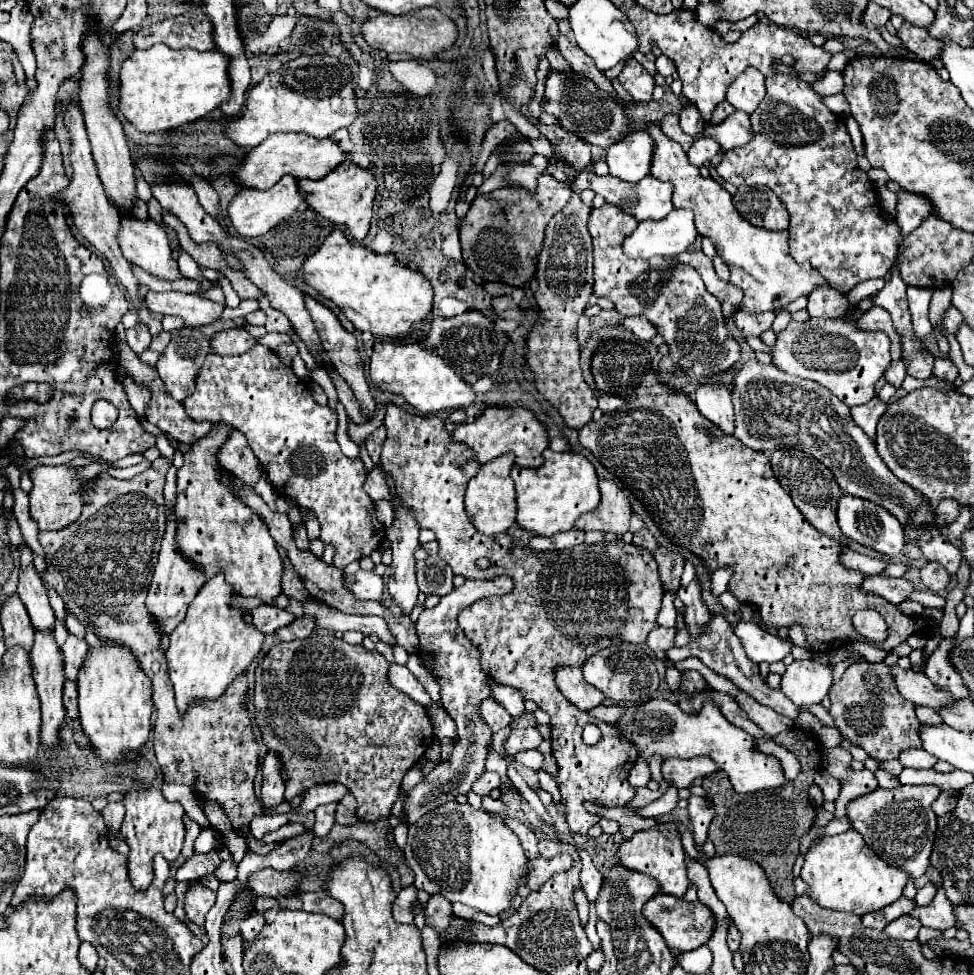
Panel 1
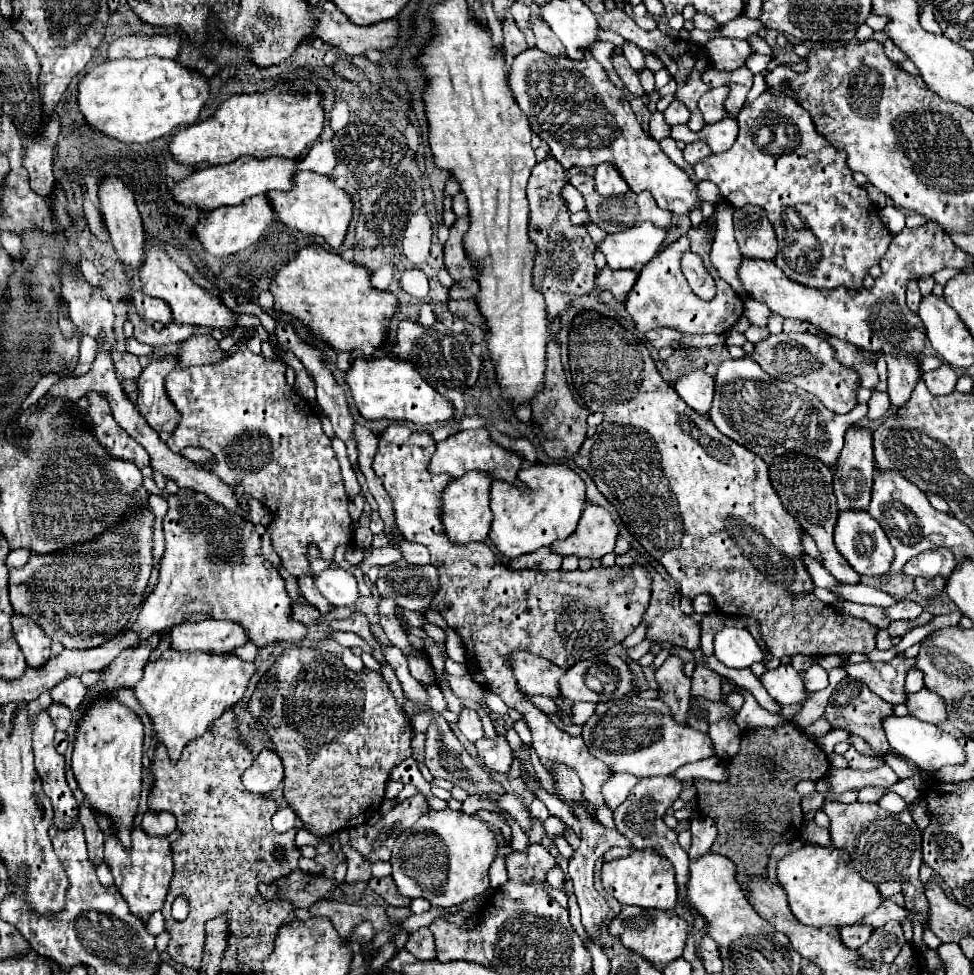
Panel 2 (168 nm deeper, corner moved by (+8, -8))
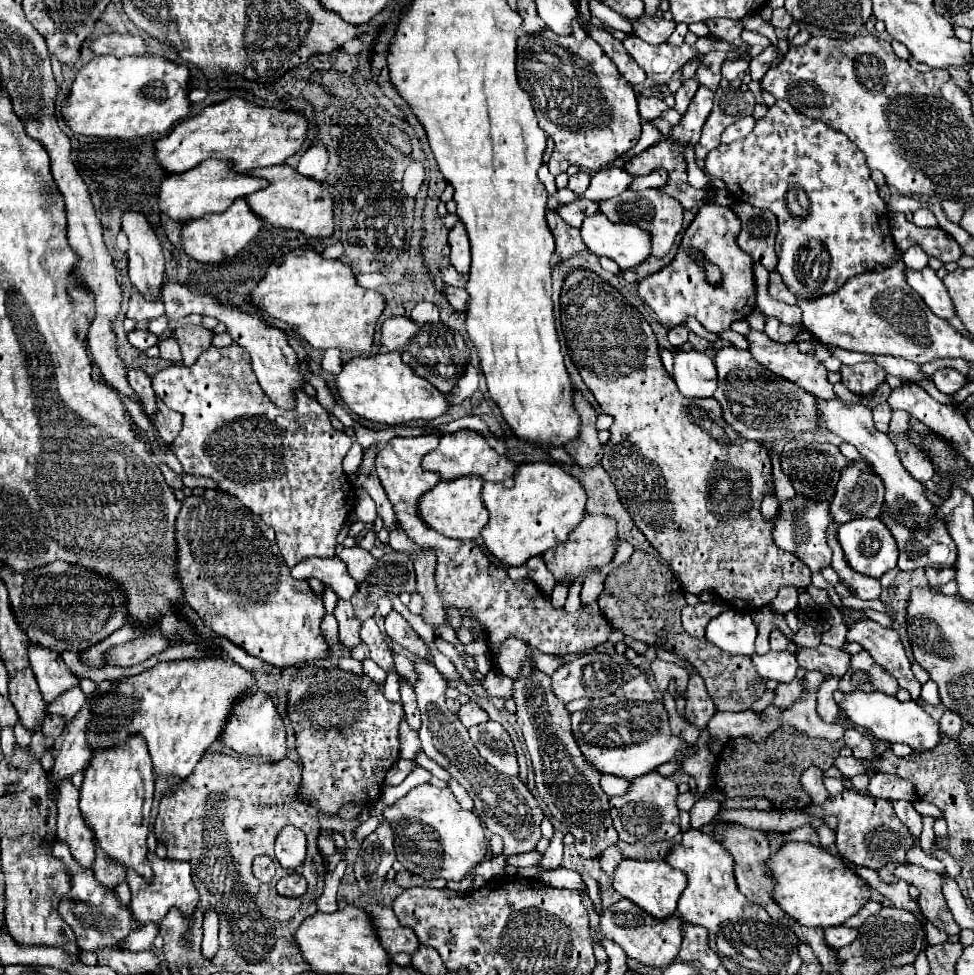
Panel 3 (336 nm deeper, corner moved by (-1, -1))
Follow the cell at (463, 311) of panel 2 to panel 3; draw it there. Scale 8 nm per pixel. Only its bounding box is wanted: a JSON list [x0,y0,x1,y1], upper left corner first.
[444,287,466,311]

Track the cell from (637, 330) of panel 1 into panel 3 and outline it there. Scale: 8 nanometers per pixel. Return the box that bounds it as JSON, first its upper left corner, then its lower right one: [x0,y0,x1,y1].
[668,325,688,347]

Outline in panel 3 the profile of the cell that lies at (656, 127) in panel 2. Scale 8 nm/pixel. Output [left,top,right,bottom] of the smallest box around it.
[638,95,666,121]

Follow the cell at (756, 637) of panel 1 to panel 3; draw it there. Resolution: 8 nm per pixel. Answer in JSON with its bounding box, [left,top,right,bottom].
[706,609,756,655]

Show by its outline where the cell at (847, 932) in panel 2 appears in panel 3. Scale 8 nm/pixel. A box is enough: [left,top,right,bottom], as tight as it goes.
[824,927,856,949]

